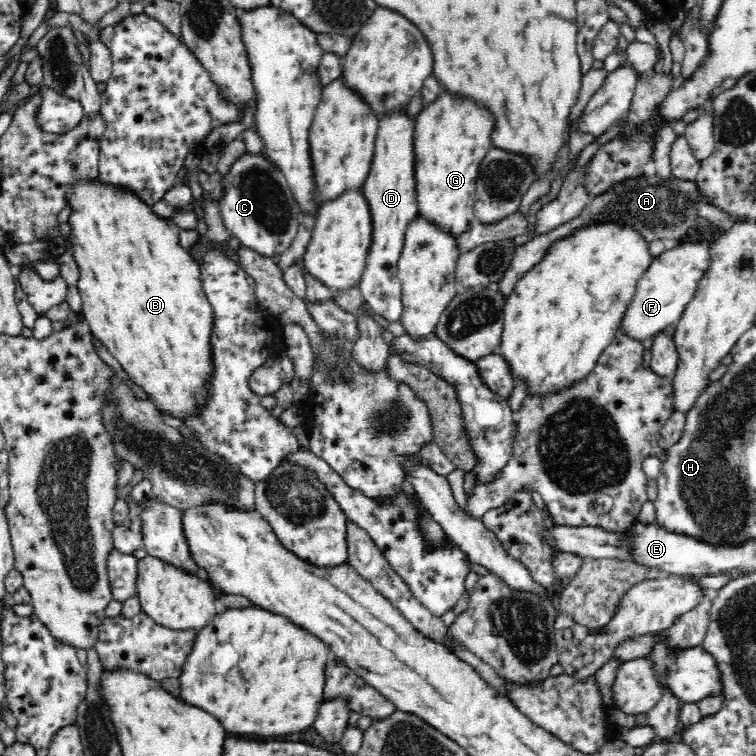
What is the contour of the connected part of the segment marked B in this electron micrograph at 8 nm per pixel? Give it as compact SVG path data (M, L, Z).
M80 177L72 181L63 198L65 198L65 206L70 206L70 218L67 221L70 232L68 232L68 238L65 238L65 243L70 244L70 252L72 252L76 268L78 268L78 282L74 287L81 296L81 312L88 327L92 334L106 346L108 352L118 360L130 380L142 388L149 396L149 400L154 403L160 412L182 420L186 415L197 411L205 401L206 386L210 382L209 374L211 373L209 340L212 322L214 322L214 312L202 289L200 266L192 258L189 250L181 245L179 239L179 230L181 228L176 226L171 218L160 217L160 215L156 214L152 209L152 205L146 203L138 195L138 191L116 183L104 183L100 177L90 179Z

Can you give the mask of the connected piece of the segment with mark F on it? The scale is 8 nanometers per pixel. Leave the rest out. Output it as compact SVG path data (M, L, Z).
M706 243L670 245L663 254L653 259L645 274L636 282L636 290L624 312L619 330L632 340L644 342L673 324L678 324L698 288L698 280L710 266L710 246Z

